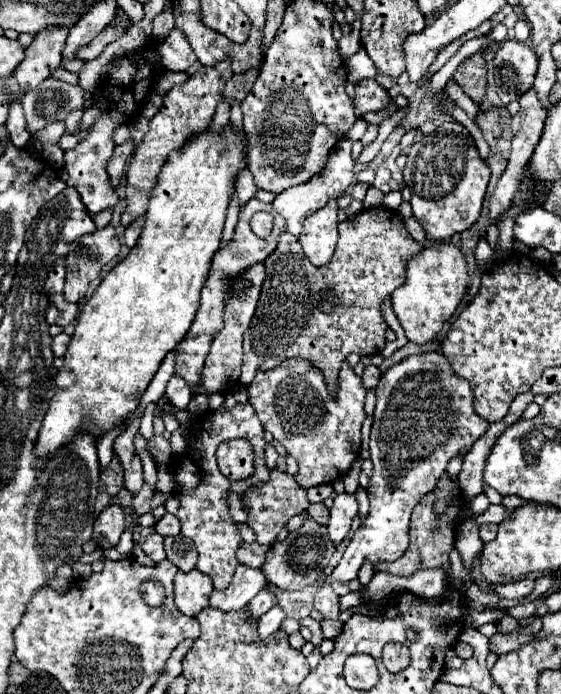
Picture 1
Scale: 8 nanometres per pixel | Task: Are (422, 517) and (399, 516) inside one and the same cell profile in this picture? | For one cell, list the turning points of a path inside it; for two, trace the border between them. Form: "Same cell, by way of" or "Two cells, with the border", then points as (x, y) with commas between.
Two cells, with the border (375, 567), (383, 562), (391, 563), (397, 561), (407, 552), (410, 546), (410, 519), (413, 510), (427, 494), (437, 489), (440, 479), (446, 473)

